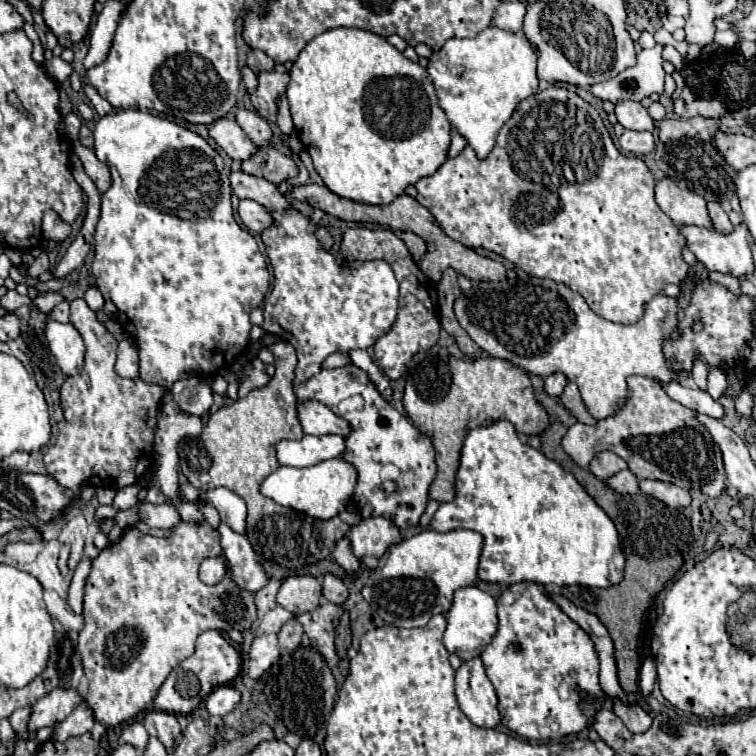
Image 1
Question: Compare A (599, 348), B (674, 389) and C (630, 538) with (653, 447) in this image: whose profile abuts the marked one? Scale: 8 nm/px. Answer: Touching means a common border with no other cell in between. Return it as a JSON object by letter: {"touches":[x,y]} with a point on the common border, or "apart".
{"A":{"touches":[627,392]},"B":{"touches":[674,399]},"C":{"touches":[568,453]}}

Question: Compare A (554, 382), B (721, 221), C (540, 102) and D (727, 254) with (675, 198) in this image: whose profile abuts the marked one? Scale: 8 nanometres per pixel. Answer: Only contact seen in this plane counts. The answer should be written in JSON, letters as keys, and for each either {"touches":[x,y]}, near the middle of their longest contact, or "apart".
{"A":"apart","B":{"touches":[708,214]},"C":{"touches":[659,205]},"D":{"touches":[696,225]}}

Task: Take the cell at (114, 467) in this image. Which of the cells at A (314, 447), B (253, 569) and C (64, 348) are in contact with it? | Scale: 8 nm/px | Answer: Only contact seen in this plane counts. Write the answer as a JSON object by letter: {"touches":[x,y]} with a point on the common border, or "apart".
{"A":"apart","B":"apart","C":{"touches":[84,346]}}

